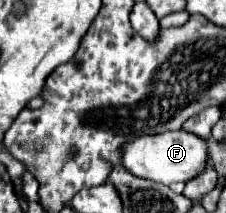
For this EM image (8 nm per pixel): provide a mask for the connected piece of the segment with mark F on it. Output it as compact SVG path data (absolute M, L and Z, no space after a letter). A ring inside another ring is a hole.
M166 131L160 135L142 135L140 139L132 139L132 143L124 143L122 165L136 177L156 181L156 183L186 183L204 171L208 163L208 143L188 131Z

